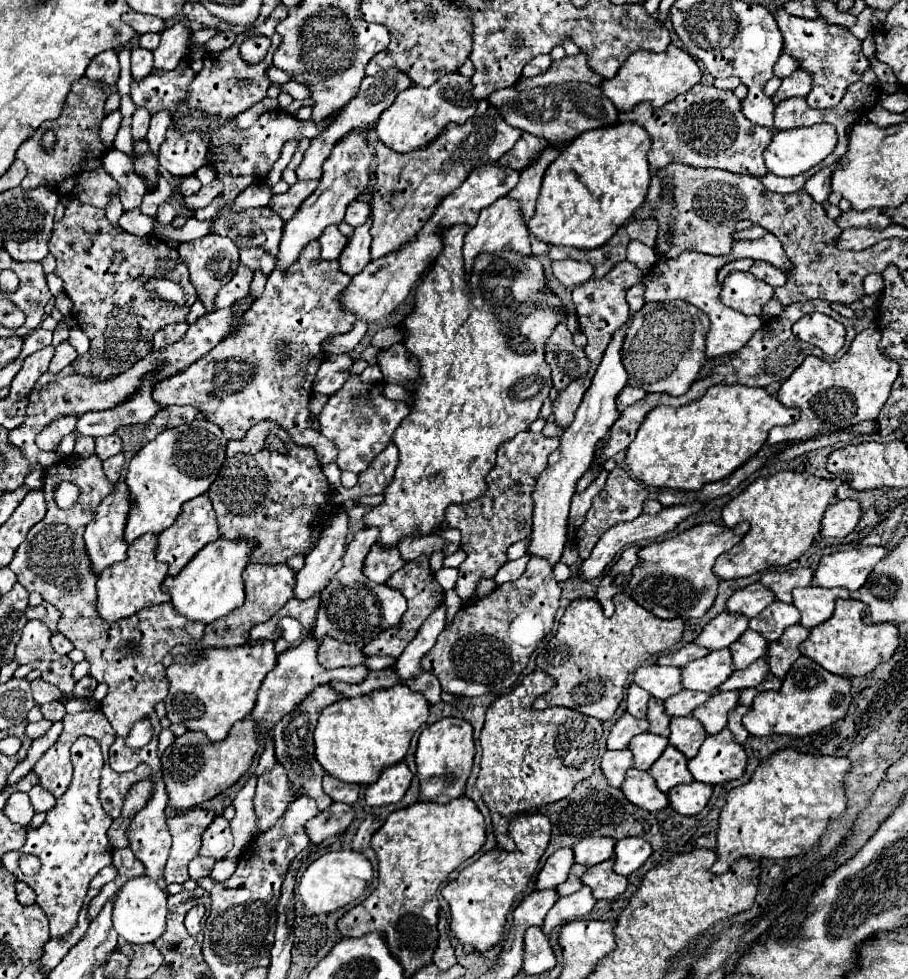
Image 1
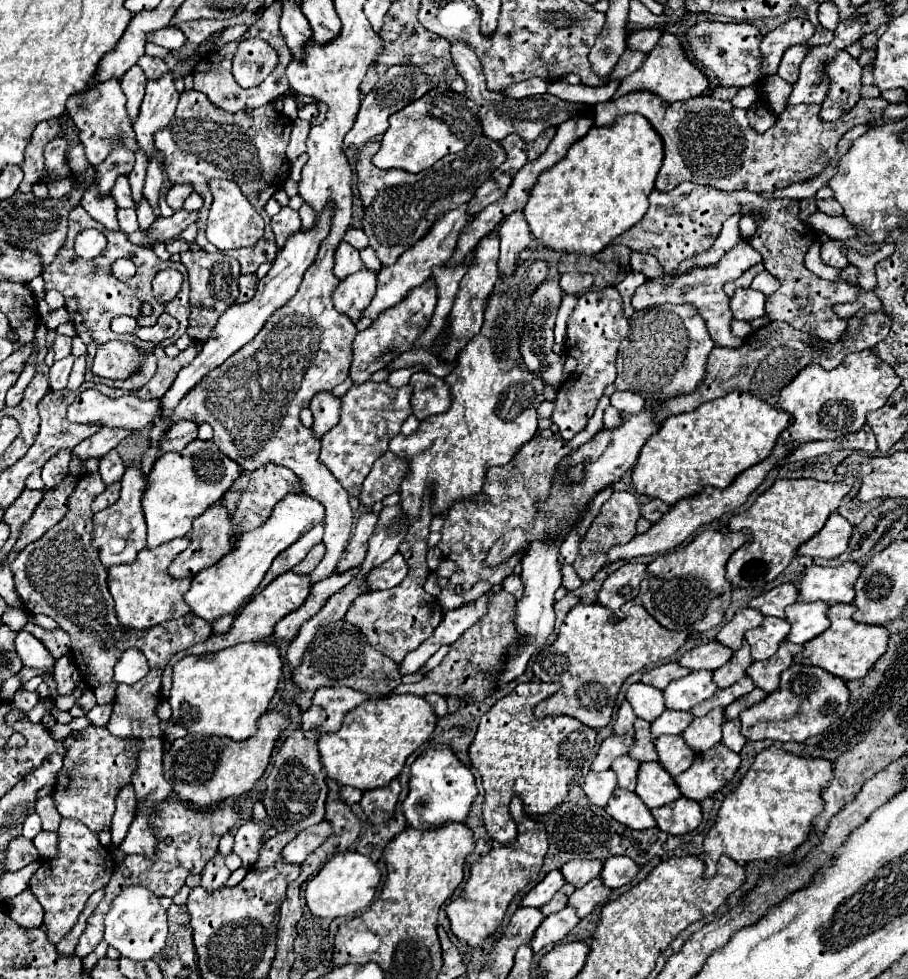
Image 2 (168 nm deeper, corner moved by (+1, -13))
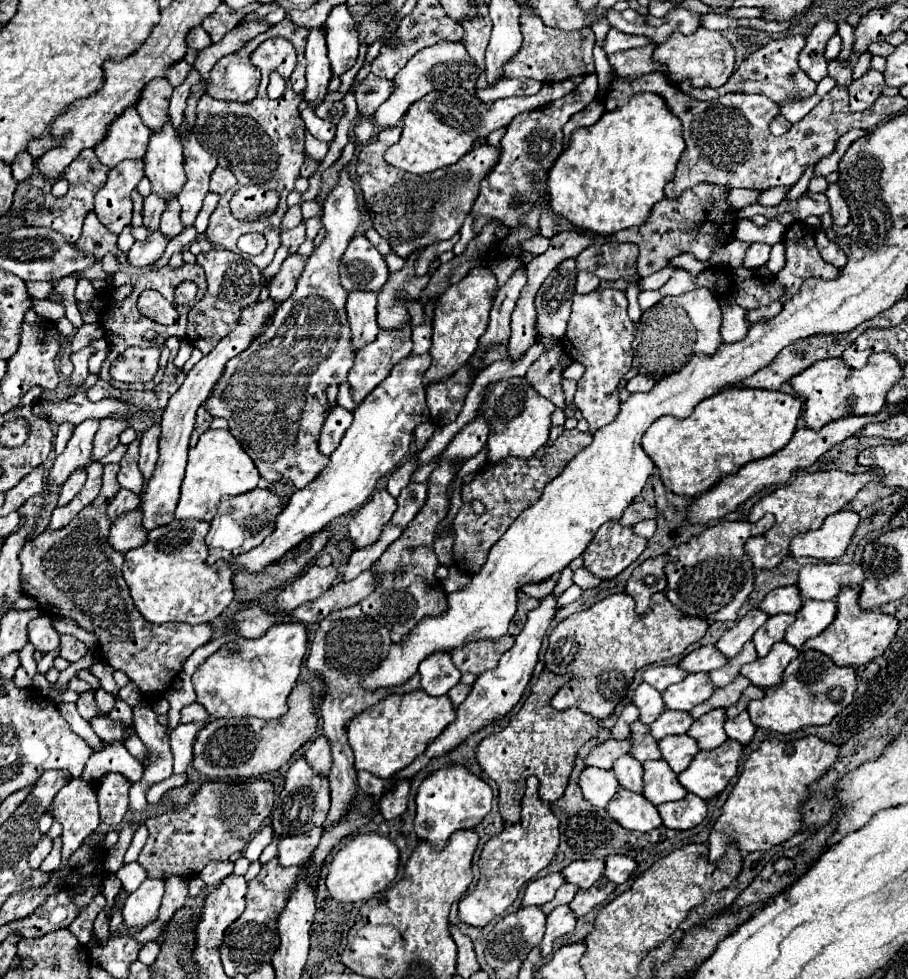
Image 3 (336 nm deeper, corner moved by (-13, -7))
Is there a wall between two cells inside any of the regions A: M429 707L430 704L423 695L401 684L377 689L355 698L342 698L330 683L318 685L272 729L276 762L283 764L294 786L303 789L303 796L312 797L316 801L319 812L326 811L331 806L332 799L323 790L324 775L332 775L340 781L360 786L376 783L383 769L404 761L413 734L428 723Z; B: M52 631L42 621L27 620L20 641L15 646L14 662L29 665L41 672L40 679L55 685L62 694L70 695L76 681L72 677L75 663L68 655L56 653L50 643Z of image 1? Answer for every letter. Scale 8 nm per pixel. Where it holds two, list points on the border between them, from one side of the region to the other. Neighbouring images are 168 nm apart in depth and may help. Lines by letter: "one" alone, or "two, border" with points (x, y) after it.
A: two, border (342, 698), (331, 702), (320, 712), (313, 730), (313, 754), (326, 773)
B: one

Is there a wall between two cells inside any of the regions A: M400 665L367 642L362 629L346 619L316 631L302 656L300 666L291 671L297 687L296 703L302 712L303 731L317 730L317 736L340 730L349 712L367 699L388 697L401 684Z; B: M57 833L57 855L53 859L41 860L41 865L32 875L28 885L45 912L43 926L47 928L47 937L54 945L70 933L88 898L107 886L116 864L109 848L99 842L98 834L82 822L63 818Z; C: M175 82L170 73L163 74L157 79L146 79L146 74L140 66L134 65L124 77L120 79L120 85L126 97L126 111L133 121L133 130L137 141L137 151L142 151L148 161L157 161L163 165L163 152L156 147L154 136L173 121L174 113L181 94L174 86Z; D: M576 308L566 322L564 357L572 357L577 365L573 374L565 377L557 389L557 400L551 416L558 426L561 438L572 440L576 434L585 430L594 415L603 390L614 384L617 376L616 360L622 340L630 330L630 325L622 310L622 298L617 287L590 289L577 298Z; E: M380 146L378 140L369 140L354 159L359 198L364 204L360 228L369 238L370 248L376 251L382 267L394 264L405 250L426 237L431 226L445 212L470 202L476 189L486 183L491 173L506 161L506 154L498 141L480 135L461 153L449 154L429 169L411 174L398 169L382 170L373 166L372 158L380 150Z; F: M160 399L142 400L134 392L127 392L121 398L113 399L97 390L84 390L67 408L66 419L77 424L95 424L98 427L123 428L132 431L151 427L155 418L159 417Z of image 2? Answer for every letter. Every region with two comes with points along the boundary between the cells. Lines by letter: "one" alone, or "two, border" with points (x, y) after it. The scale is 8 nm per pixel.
A: two, border (367, 698), (364, 692), (346, 685), (323, 686), (313, 694), (308, 709), (302, 713)
B: one
C: two, border (147, 79), (142, 101), (138, 107), (137, 116), (133, 121)
D: one
E: one
F: one

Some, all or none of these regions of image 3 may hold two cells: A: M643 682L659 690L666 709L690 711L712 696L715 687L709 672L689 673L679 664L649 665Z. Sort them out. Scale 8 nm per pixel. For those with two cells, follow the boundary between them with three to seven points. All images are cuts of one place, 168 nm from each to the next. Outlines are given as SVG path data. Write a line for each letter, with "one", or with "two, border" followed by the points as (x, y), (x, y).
A: two, border (689, 673), (679, 681), (672, 683), (662, 693)

